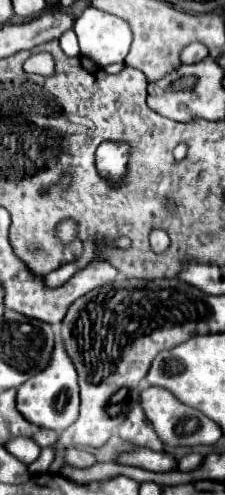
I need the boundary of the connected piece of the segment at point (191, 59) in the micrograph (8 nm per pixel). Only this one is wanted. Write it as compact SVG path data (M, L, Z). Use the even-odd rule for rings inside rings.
M188 44L182 52L180 52L180 60L184 64L194 64L194 62L200 62L202 58L208 56L208 50L204 44Z

